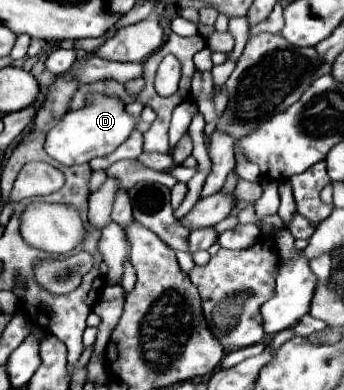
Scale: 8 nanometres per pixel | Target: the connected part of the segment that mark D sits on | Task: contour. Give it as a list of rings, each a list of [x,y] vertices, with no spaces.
[[[91,95],[87,107],[69,111],[49,133],[45,139],[45,151],[65,167],[89,163],[93,157],[105,157],[113,153],[133,131],[135,117],[125,111],[125,105],[117,97],[107,95]]]

